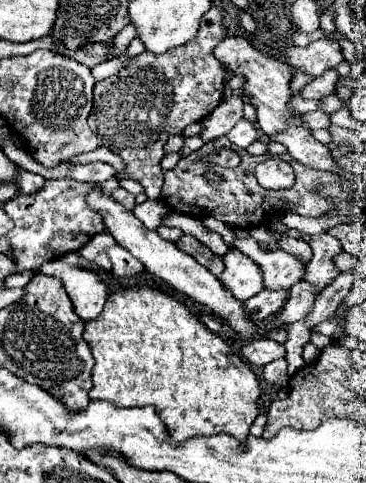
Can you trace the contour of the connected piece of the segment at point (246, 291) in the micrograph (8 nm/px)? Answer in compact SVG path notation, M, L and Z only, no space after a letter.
M233 248L223 258L223 262L225 262L225 270L219 276L219 280L223 282L223 286L227 286L227 290L231 290L235 300L243 302L263 290L261 268L249 256Z

